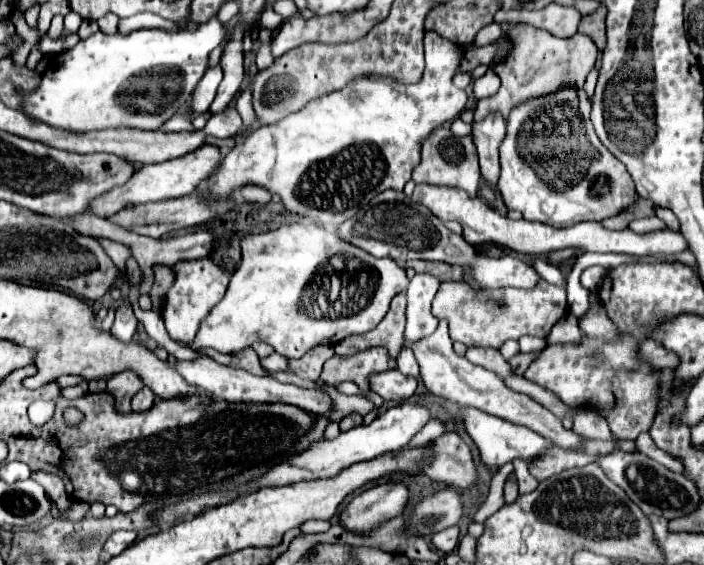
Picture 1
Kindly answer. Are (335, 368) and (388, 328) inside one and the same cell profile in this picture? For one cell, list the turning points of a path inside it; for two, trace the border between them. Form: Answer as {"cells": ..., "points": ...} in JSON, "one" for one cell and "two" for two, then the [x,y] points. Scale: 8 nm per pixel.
{"cells":"two","points":[[335,355],[346,358],[360,354],[365,350],[383,347],[387,349],[389,358],[396,361]]}

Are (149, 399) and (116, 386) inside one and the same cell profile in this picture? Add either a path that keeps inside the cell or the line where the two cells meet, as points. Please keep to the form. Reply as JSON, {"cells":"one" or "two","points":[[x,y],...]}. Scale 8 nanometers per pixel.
{"cells":"two","points":[[132,409],[130,403],[133,399],[133,396],[135,396],[135,394],[137,394],[137,392],[139,392],[139,390],[142,390],[144,387]]}

